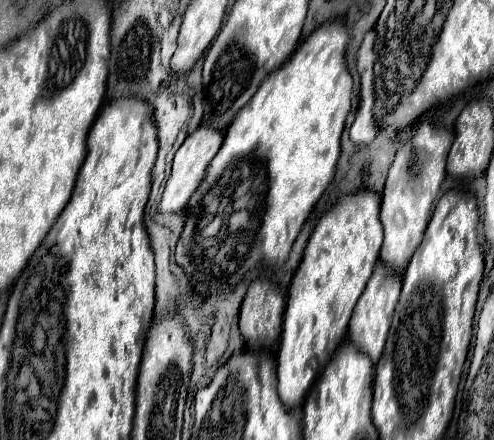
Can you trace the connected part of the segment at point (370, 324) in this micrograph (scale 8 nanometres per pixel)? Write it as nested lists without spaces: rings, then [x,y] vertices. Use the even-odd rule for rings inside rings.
[[[377,262],[375,272],[367,282],[367,288],[361,294],[361,298],[353,310],[353,316],[349,322],[349,340],[361,352],[367,352],[367,356],[371,356],[371,360],[375,364],[383,352],[383,346],[385,346],[385,340],[387,340],[387,334],[391,328],[391,320],[393,320],[393,310],[399,300],[399,292],[401,292],[401,280],[397,280],[397,276],[391,274],[383,262]]]

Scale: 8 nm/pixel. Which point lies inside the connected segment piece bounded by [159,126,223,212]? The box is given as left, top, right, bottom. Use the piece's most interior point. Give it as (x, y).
(189, 165)

